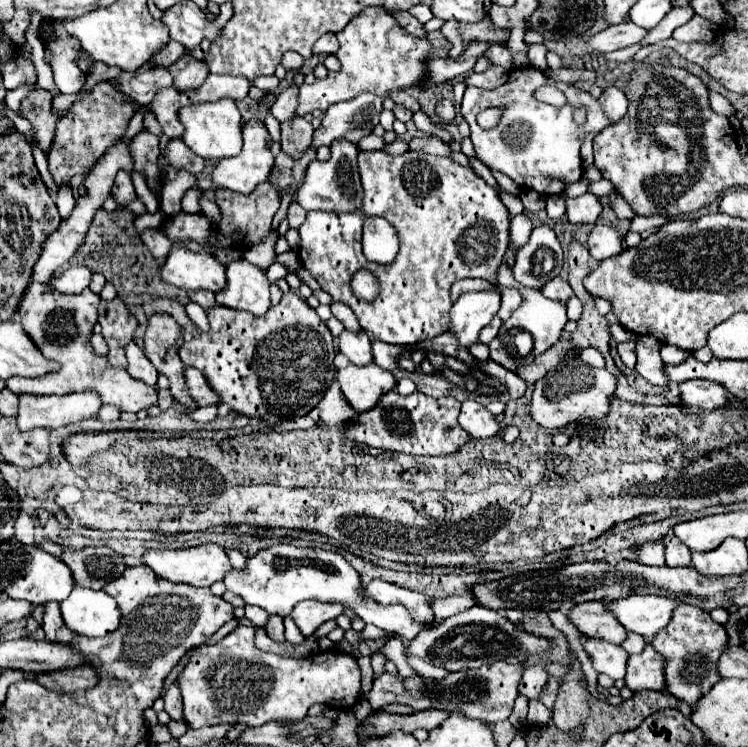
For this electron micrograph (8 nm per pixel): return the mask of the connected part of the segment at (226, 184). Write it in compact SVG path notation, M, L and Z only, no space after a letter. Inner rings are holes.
M246 121L242 125L242 137L244 137L244 147L242 147L242 153L238 157L232 157L232 159L220 159L218 165L214 167L212 171L212 183L214 187L218 189L230 189L230 191L236 191L236 193L250 193L254 191L256 185L264 183L274 167L274 155L270 153L270 133L268 129L264 127L262 121Z

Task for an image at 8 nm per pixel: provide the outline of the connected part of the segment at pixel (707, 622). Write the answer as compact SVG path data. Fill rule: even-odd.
M692 605L678 607L676 615L672 617L672 623L668 623L668 627L664 627L664 631L660 631L656 639L652 639L656 651L664 653L664 657L668 659L666 667L668 693L678 695L680 701L686 701L690 705L702 699L712 689L712 685L720 681L720 675L716 671L716 661L720 657L720 651L724 651L726 643L728 635L724 627L712 621L708 611Z

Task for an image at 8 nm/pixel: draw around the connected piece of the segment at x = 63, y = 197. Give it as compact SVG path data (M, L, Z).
M60 191L60 201L56 201L56 205L60 209L62 219L66 219L66 217L70 217L70 211L74 209L76 199L74 199L74 195L70 191Z

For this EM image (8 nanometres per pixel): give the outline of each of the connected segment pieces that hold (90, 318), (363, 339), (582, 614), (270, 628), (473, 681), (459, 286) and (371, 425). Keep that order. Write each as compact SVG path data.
M30 283L16 311L18 321L22 323L32 343L40 347L42 355L50 361L56 361L60 369L32 379L12 377L6 381L6 387L16 395L22 395L22 393L68 395L74 391L96 391L100 393L102 405L114 405L120 411L132 411L132 413L138 413L148 405L154 405L156 403L154 387L148 389L144 383L132 379L124 367L112 367L108 361L108 355L98 355L92 349L90 337L98 321L98 303L100 303L100 297L90 289L84 289L78 295L64 295L64 293L52 291L48 285Z
M342 331L338 335L338 351L350 359L354 365L364 365L372 361L372 351L370 351L370 337L364 331L352 333L352 331Z
M604 599L588 601L588 603L580 603L572 607L568 613L568 619L586 637L606 639L616 645L620 645L628 637L628 631L620 625L616 615L612 615L612 611L608 609L608 601Z
M271 615L267 624L264 627L267 635L278 642L284 642L285 639L285 627L283 618L278 615Z
M502 659L502 661L494 661L490 665L484 665L480 669L458 671L458 673L450 673L446 679L430 679L430 681L422 679L418 675L402 677L398 673L384 671L382 675L378 675L374 679L372 689L366 695L366 701L372 705L374 711L378 711L390 703L402 703L402 705L414 707L416 711L460 709L466 715L476 715L476 719L488 719L488 723L496 723L496 721L504 721L510 717L514 699L518 697L518 685L524 675L524 669L526 669L524 663L508 663Z
M465 278L462 280L456 281L450 290L450 296L452 302L456 301L458 297L464 293L468 293L471 291L482 291L482 290L493 290L496 286L490 284L489 282L482 280L482 279L471 279Z
M388 391L380 397L376 407L362 415L356 415L356 419L350 419L344 425L344 435L348 441L384 451L398 451L408 455L450 455L472 439L460 427L458 415L460 401L450 395L432 399L418 391L406 397L396 391Z

